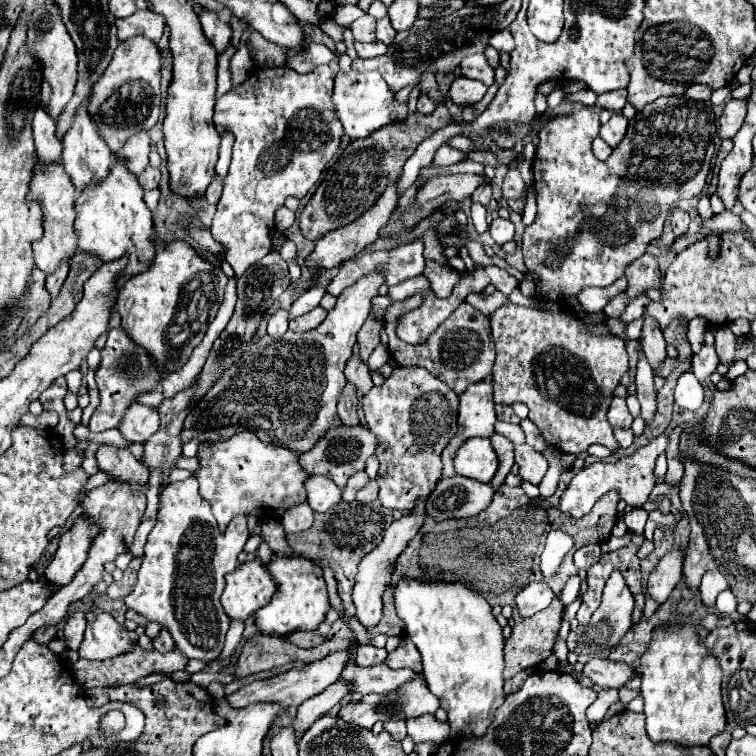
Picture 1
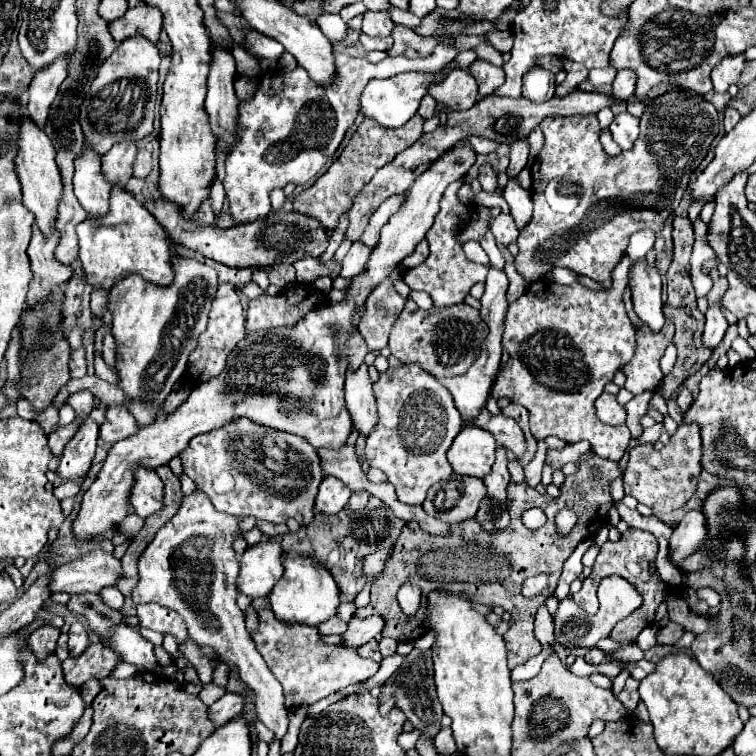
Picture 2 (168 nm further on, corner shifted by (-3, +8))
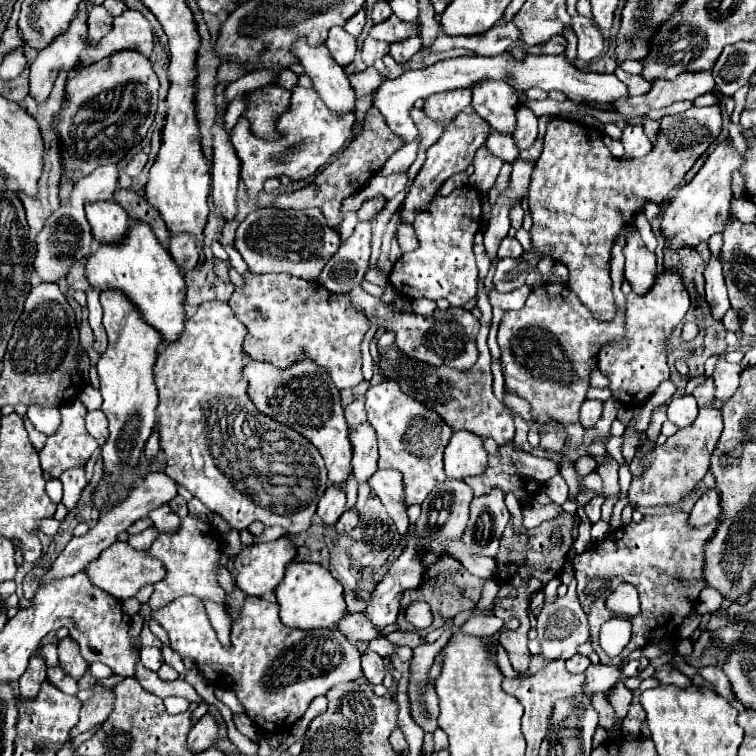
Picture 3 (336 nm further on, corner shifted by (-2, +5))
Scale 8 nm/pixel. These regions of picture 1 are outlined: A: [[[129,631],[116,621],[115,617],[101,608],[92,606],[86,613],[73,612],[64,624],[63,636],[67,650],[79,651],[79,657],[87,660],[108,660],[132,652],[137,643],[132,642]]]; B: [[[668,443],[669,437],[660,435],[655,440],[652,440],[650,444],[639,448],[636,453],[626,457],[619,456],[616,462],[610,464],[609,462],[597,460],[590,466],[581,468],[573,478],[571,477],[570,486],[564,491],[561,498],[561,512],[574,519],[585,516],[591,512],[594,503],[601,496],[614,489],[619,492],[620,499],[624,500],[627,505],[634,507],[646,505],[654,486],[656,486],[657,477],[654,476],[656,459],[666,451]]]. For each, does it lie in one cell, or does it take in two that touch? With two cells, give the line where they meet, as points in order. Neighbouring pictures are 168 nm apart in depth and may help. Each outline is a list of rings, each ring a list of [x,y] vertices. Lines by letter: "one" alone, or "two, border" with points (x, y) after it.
A: two, border (85, 613), (86, 625), (78, 648), (79, 650)
B: one

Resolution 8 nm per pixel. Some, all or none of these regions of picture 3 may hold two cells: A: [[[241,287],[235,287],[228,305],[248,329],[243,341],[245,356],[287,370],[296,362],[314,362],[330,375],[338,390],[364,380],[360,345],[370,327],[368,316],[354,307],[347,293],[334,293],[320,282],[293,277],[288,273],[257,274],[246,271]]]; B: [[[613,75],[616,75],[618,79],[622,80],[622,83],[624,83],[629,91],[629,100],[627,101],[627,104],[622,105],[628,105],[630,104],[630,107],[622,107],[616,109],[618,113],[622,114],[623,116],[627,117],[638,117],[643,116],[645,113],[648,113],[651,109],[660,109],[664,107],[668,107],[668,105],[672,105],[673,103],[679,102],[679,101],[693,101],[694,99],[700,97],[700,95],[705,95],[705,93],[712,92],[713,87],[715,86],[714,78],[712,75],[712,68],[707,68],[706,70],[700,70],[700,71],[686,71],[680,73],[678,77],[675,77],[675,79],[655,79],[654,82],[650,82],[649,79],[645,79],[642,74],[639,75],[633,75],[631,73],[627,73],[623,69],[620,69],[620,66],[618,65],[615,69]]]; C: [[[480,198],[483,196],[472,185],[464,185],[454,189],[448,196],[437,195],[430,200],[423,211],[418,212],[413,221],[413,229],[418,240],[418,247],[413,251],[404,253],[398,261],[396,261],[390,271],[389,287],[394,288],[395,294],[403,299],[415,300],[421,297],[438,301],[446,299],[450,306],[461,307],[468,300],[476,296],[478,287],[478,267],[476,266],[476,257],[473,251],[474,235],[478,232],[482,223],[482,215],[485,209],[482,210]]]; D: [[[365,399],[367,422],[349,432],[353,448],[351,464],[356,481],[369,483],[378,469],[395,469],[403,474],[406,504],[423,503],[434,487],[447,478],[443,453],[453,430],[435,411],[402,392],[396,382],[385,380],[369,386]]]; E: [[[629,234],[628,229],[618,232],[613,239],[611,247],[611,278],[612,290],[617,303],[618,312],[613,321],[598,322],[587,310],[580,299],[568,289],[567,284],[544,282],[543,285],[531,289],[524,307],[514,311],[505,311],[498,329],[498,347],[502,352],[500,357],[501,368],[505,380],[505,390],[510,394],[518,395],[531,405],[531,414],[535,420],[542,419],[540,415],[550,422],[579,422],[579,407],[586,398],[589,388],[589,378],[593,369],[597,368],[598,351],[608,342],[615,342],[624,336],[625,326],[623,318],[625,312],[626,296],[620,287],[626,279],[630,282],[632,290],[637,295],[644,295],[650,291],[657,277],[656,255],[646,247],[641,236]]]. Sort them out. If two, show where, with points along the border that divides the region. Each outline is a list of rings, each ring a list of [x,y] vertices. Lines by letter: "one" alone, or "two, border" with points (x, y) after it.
A: one
B: two, border (653, 82), (651, 87), (643, 94), (629, 96)
C: one
D: two, border (367, 422), (373, 428), (376, 435), (378, 451), (376, 465), (378, 468)
E: two, border (629, 234), (622, 247), (624, 258), (623, 276), (625, 278)

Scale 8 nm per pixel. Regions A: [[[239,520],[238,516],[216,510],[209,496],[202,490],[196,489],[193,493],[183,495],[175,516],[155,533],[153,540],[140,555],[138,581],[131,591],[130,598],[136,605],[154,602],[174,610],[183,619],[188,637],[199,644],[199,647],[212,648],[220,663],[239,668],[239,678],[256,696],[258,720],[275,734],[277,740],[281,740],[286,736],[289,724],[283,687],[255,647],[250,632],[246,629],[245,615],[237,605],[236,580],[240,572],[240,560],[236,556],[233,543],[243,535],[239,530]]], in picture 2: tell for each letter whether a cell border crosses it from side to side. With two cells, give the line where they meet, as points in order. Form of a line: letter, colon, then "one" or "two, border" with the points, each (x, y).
A: one

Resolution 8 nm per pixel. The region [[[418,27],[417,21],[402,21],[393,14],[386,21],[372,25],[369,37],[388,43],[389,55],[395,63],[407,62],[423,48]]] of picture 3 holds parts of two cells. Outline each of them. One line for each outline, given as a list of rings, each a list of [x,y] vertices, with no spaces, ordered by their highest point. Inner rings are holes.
[[[394,14],[390,15],[386,21],[372,25],[369,30],[369,37],[379,39],[388,44],[404,41],[410,37],[417,37],[419,32],[417,21],[407,22],[398,19]]]
[[[419,36],[404,39],[404,41],[397,41],[389,44],[389,55],[394,59],[395,63],[407,62],[415,53],[423,48],[422,40]]]

